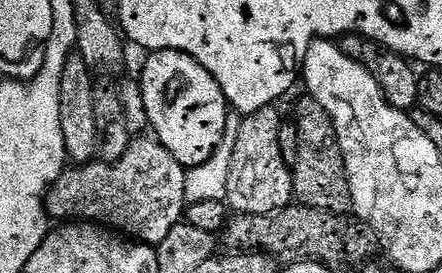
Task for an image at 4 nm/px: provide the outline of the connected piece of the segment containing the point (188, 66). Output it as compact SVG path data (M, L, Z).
M156 52L147 57L140 83L153 135L187 170L208 162L222 141L228 119L228 105L216 78L183 52Z

